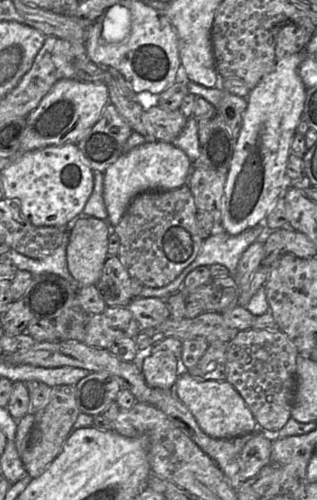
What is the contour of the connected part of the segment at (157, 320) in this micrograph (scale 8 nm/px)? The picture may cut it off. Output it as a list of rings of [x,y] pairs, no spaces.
[[[133,298],[127,307],[137,320],[140,331],[154,331],[170,318],[166,301],[160,298]]]

